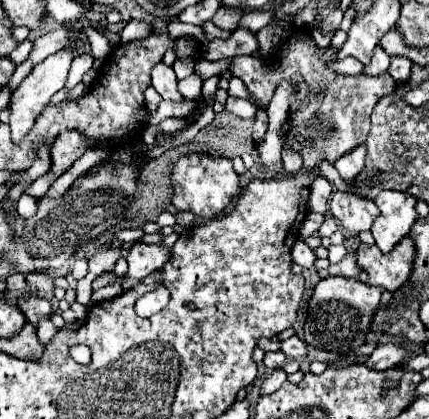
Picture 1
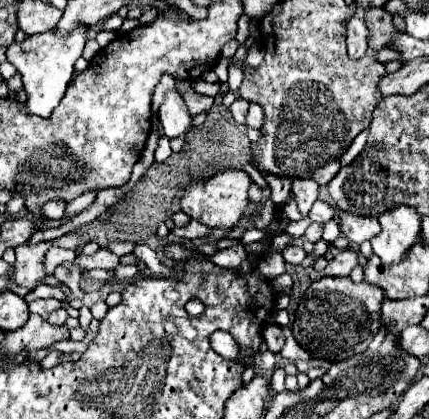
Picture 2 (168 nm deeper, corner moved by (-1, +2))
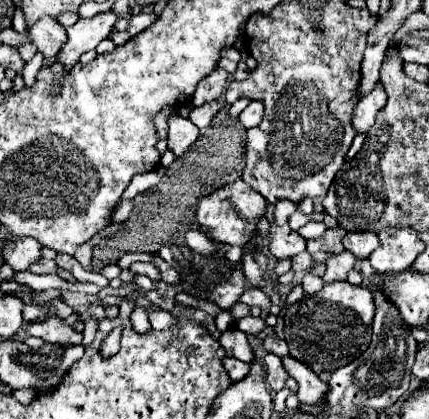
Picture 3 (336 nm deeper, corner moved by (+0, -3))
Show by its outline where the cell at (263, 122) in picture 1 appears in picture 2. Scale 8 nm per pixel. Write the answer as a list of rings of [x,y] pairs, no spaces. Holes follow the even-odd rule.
[[[257,103],[249,105],[249,113],[247,113],[247,127],[251,129],[259,129],[263,125],[263,111]]]

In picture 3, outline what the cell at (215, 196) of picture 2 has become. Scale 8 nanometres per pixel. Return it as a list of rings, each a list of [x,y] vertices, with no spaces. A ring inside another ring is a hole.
[[[236,180],[200,198],[196,210],[196,222],[208,238],[232,246],[244,246],[256,234],[256,220],[264,214],[264,210],[266,210],[266,200],[256,190],[248,188],[244,180]]]

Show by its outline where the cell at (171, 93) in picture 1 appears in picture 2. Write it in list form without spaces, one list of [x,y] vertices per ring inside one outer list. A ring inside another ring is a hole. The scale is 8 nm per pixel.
[[[177,91],[167,93],[167,97],[159,109],[159,121],[169,139],[183,135],[191,127],[193,117],[189,115],[185,101],[181,99],[181,93],[177,93]]]

